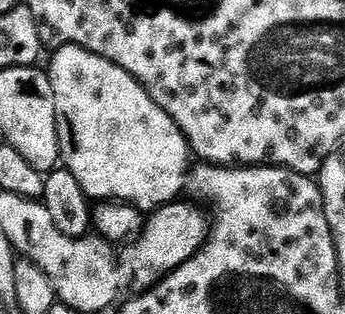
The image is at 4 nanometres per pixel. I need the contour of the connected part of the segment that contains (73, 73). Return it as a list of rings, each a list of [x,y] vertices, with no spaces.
[[[62,44],[57,48],[48,77],[54,98],[54,123],[58,125],[58,152],[61,165],[76,176],[82,193],[90,200],[104,198],[100,200],[129,204],[143,211],[146,209],[146,212],[175,201],[178,170],[182,161],[192,154],[176,123],[152,101],[149,92],[131,74],[124,72],[124,68],[88,52],[83,46]]]

